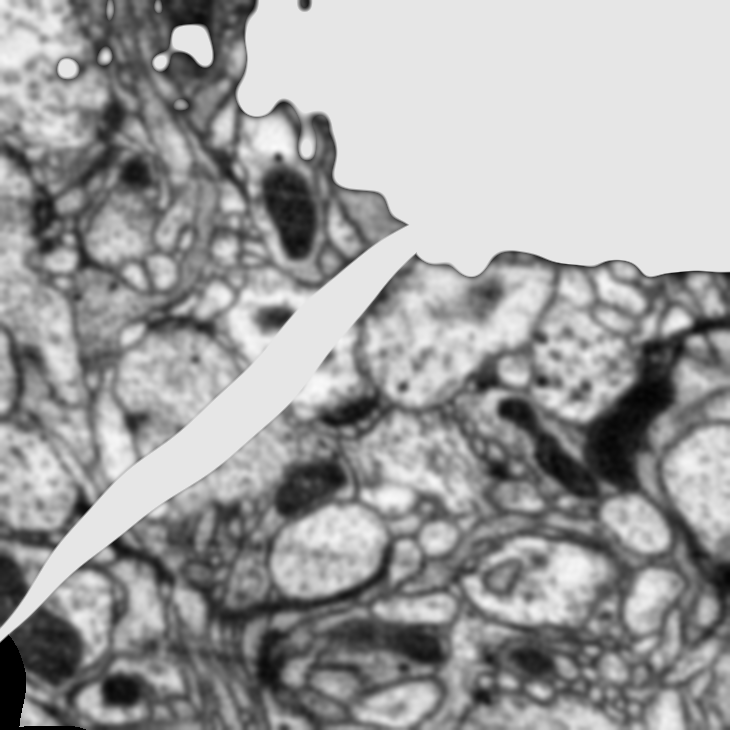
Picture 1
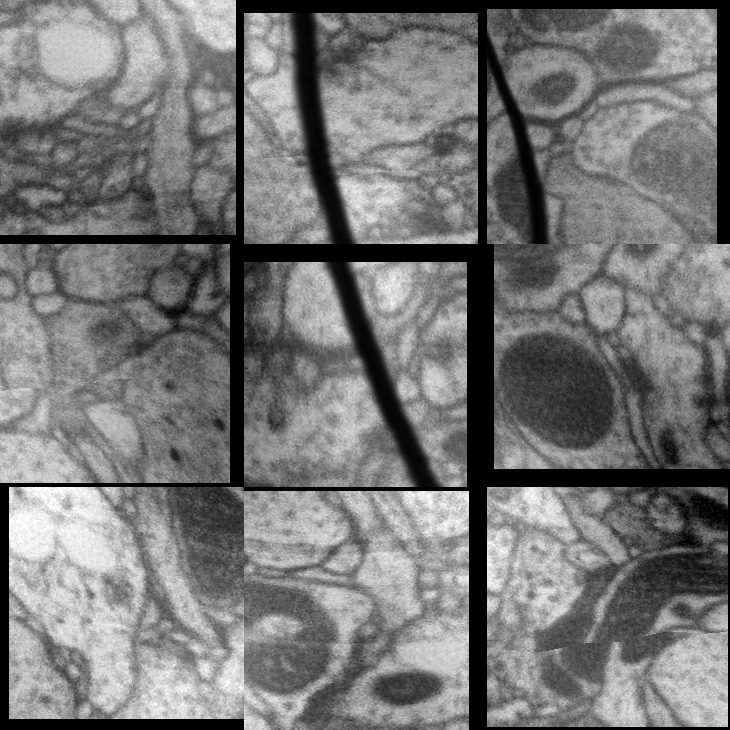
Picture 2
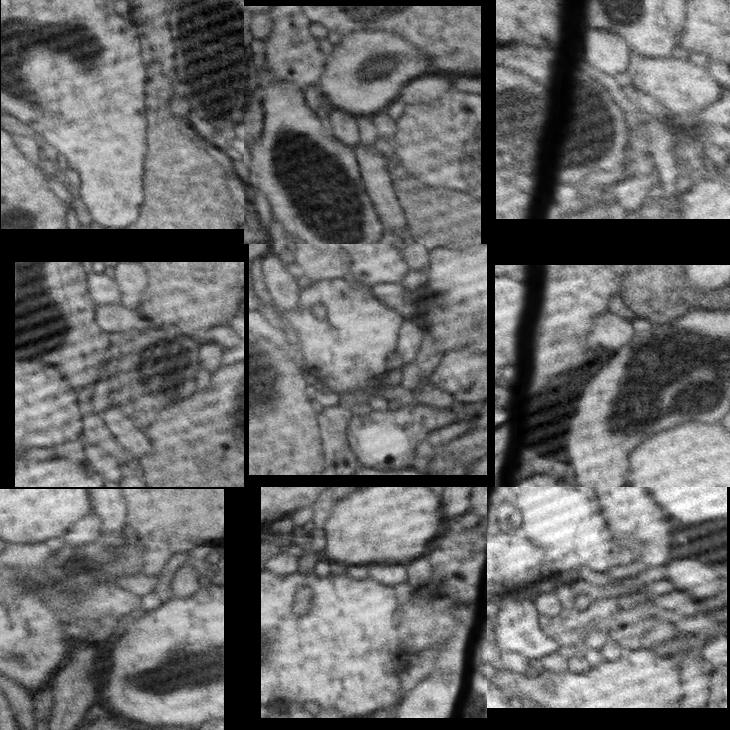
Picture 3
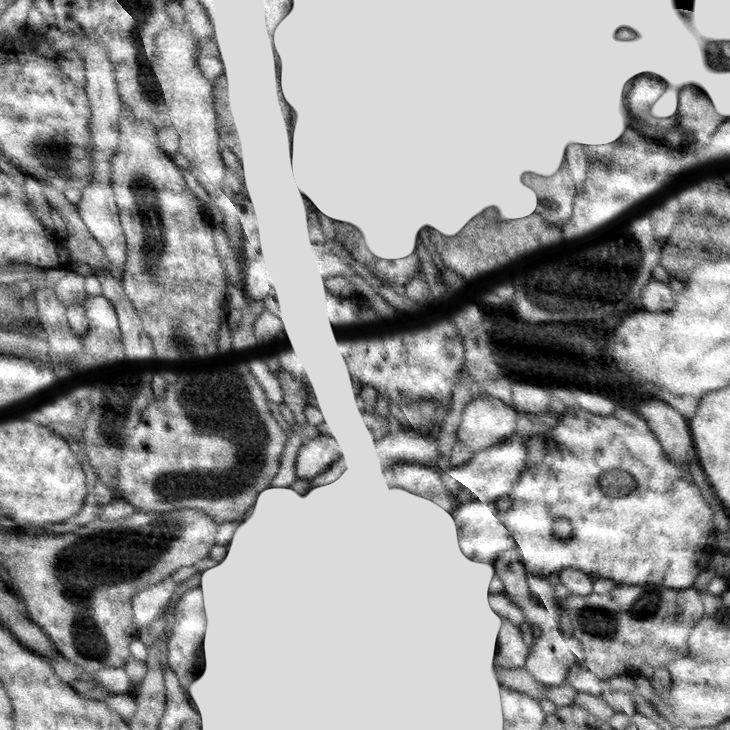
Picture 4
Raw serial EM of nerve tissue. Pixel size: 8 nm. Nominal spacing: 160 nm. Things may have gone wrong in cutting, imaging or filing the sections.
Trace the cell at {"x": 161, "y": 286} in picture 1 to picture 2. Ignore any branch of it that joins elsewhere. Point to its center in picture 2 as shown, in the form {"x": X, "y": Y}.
{"x": 175, "y": 290}

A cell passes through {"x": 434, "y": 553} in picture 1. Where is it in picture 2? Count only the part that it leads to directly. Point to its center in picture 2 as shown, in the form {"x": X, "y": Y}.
{"x": 394, "y": 285}

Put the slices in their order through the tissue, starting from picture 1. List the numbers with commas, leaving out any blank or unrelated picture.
1, 2, 3, 4

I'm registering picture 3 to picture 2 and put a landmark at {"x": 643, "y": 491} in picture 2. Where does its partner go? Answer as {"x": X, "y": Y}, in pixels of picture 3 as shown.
{"x": 662, "y": 204}

